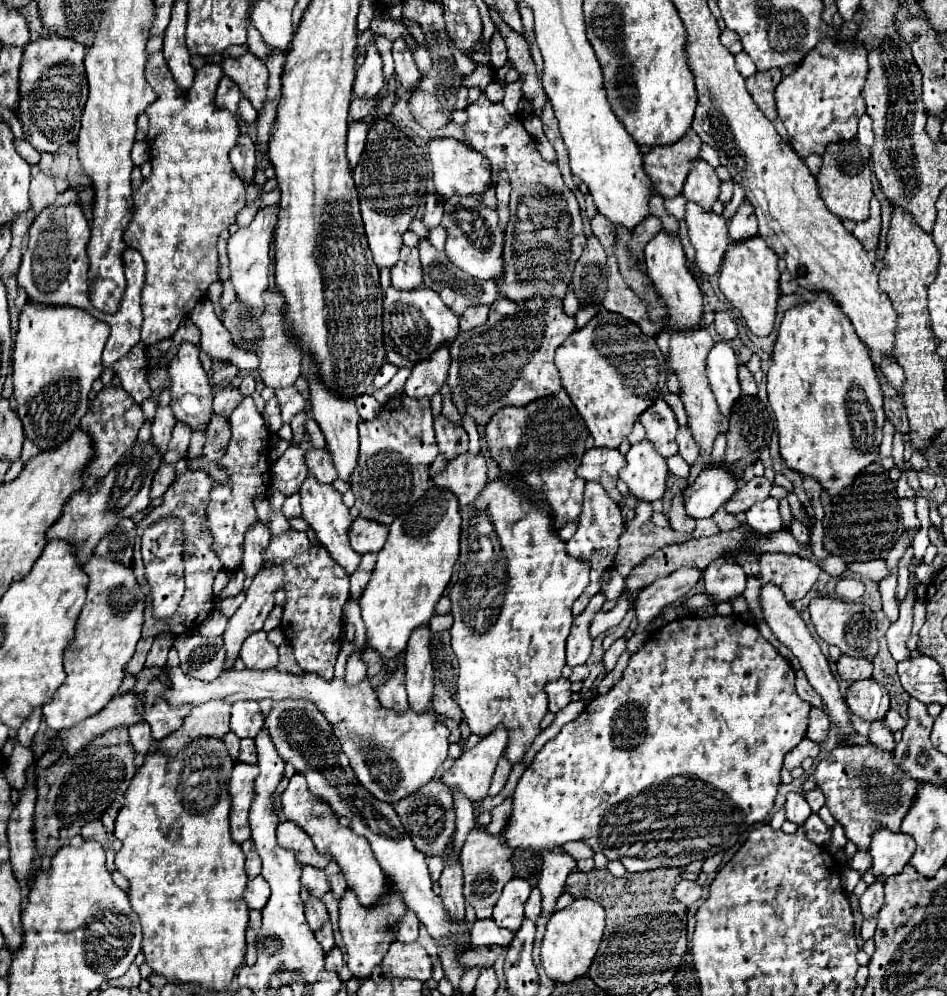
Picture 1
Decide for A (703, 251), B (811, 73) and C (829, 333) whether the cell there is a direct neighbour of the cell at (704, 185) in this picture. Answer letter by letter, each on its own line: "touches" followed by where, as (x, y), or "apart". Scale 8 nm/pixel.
A: touches (700, 207)
B: apart
C: apart

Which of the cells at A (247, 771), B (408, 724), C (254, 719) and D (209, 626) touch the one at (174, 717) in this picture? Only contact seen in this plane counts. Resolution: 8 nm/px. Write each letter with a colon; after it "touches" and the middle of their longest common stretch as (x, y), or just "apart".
A: apart
B: touches (168, 701)
C: apart
D: apart

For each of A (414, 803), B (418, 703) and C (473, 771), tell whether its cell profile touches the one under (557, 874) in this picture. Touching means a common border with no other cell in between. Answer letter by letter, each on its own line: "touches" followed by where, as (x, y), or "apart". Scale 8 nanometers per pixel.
A: apart
B: apart
C: apart

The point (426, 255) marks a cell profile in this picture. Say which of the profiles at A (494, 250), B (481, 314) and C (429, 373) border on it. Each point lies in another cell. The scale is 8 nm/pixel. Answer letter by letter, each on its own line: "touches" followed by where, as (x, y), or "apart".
A: touches (465, 271)
B: touches (474, 305)
C: apart

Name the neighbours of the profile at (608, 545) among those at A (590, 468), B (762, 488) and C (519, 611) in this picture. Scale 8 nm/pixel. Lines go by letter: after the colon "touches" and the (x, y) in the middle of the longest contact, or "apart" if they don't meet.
A: touches (605, 490)
B: apart
C: touches (589, 574)

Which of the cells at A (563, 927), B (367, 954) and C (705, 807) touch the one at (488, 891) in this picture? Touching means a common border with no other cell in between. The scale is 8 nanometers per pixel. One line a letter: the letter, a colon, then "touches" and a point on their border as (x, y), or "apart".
A: apart
B: apart
C: touches (508, 843)

